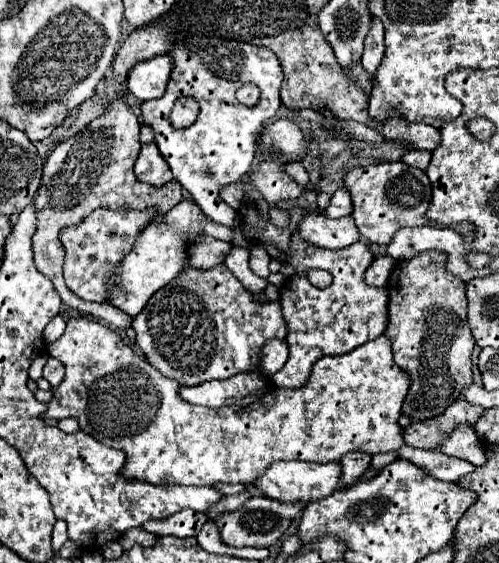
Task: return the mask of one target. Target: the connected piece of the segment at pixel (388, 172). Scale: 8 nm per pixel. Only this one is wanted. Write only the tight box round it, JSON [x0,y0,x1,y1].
[343,162,431,244]

